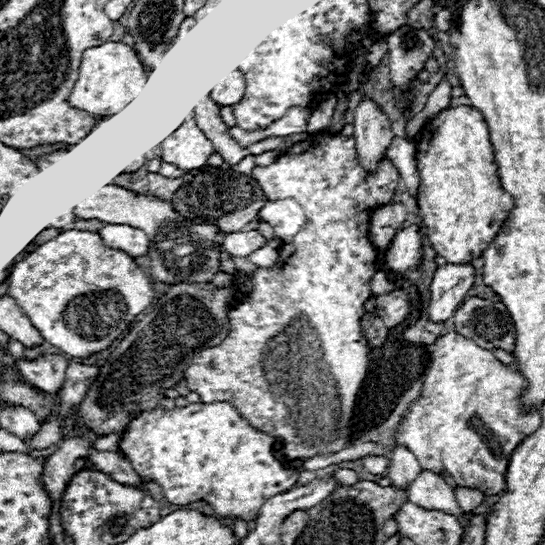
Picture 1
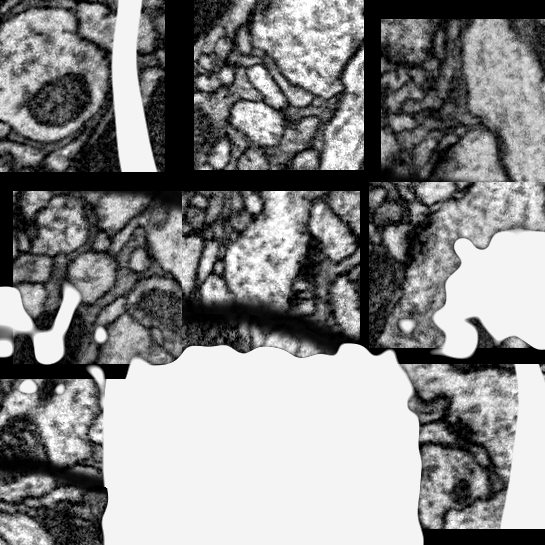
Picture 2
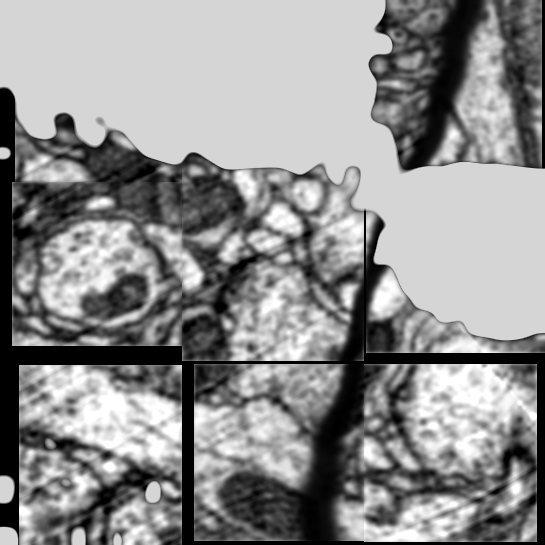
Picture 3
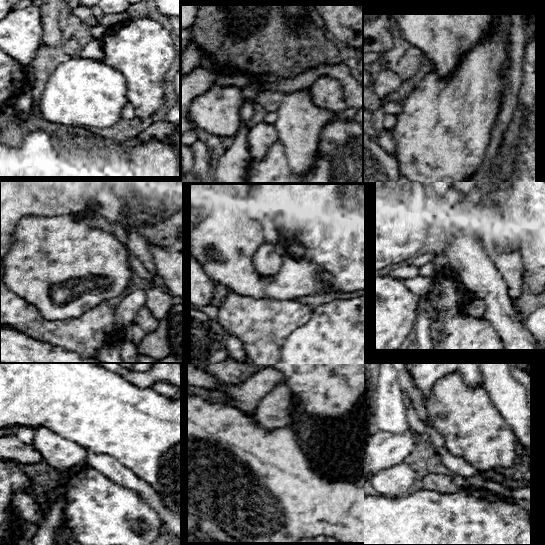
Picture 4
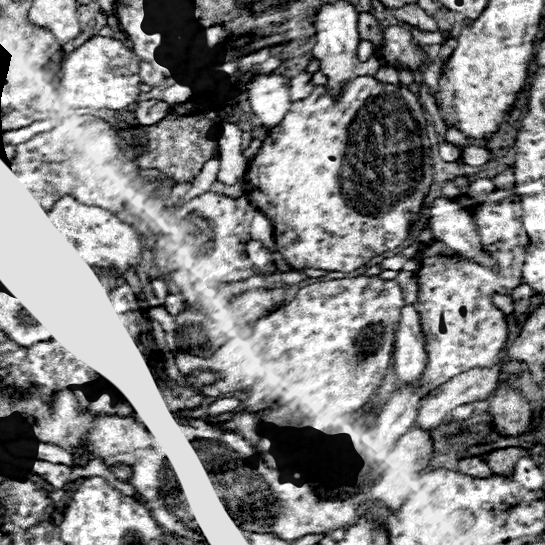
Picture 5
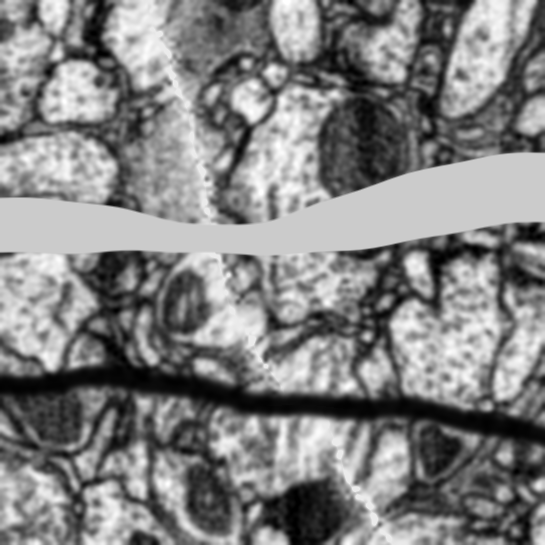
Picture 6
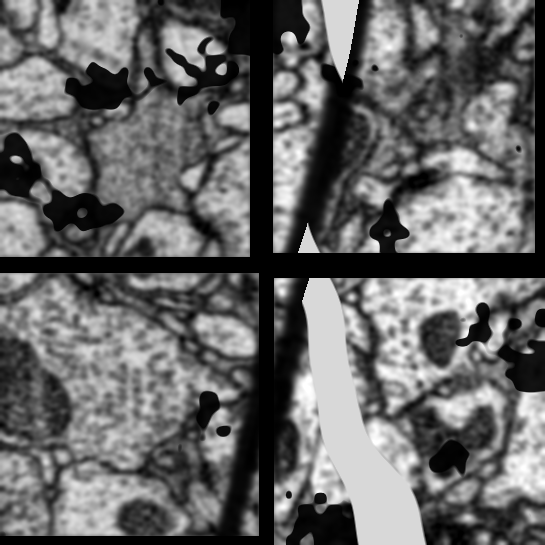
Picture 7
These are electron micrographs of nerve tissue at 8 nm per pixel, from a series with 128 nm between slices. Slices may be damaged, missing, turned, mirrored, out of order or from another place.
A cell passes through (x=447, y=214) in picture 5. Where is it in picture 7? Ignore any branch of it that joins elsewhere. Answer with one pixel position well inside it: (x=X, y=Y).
(x=378, y=195)

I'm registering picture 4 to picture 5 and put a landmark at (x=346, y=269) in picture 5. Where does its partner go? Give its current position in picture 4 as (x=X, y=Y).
(x=355, y=292)

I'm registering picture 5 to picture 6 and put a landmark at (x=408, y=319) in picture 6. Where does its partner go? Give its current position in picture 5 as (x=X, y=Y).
(x=427, y=256)

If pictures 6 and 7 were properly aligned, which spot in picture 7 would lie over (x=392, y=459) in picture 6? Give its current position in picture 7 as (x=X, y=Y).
(x=395, y=452)

